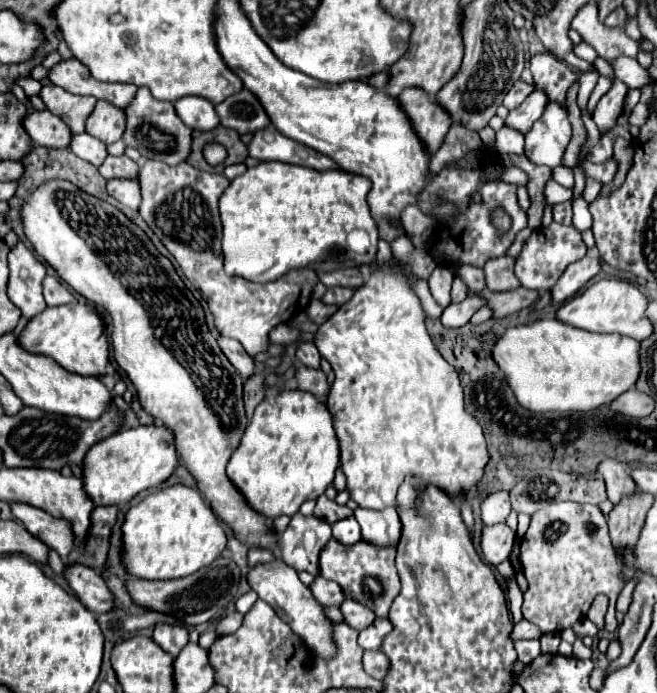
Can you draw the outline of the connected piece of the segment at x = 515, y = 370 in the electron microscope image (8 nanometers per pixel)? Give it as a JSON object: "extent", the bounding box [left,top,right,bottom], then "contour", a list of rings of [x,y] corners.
{"extent":[491,318,639,412],"contour":[[[555,318],[507,328],[491,352],[517,402],[529,412],[591,412],[613,402],[639,378],[639,342],[621,334],[593,334]]]}

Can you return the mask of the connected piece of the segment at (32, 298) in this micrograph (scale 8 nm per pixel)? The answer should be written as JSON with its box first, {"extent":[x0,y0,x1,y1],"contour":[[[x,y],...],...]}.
{"extent":[7,242,47,322],"contour":[[[23,242],[11,248],[7,294],[11,302],[21,310],[23,314],[21,322],[33,318],[35,314],[47,308],[41,294],[43,278],[45,278],[45,264]]]}

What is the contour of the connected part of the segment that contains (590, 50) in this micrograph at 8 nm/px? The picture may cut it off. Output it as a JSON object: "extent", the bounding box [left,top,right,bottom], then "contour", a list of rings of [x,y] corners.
{"extent":[573,41,598,64],"contour":[[[584,41],[574,46],[573,51],[578,57],[588,61],[591,64],[593,64],[598,57],[594,48]]]}

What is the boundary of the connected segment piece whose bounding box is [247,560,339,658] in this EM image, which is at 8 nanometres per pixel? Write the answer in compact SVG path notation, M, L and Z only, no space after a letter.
M273 560L269 564L257 564L247 576L247 580L249 586L259 594L259 598L265 600L269 606L273 606L277 616L289 624L289 628L305 642L305 646L309 646L309 650L313 650L319 658L335 658L339 650L333 638L335 626L325 614L325 608L317 604L311 590L297 578L297 572L291 566L287 566L281 560Z

